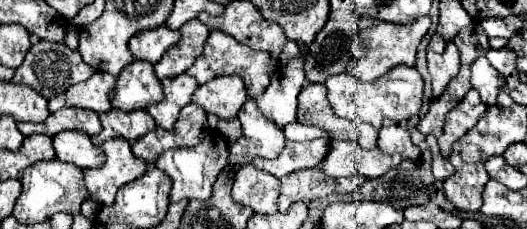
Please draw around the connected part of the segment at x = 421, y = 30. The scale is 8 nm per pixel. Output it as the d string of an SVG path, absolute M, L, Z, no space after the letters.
M422 16L420 20L414 20L412 24L388 24L388 22L364 18L364 20L360 20L360 26L362 26L362 36L370 38L370 54L364 58L358 58L358 60L351 59L346 66L346 72L362 82L372 82L398 64L414 66L416 48L430 28L430 18Z

